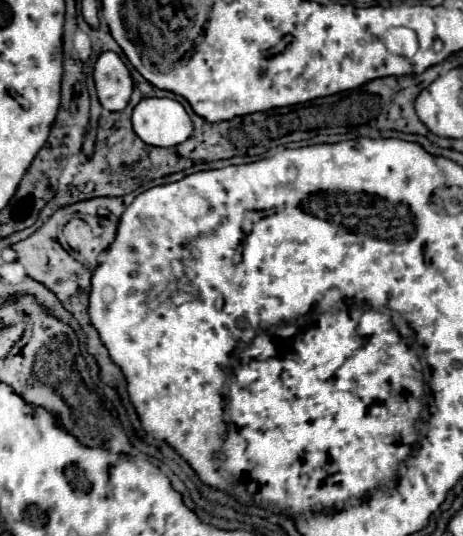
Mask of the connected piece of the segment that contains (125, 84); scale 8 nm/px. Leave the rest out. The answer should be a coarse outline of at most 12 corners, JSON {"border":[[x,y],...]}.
{"border":[[114,51],[98,57],[94,83],[104,109],[122,111],[134,85]]}

